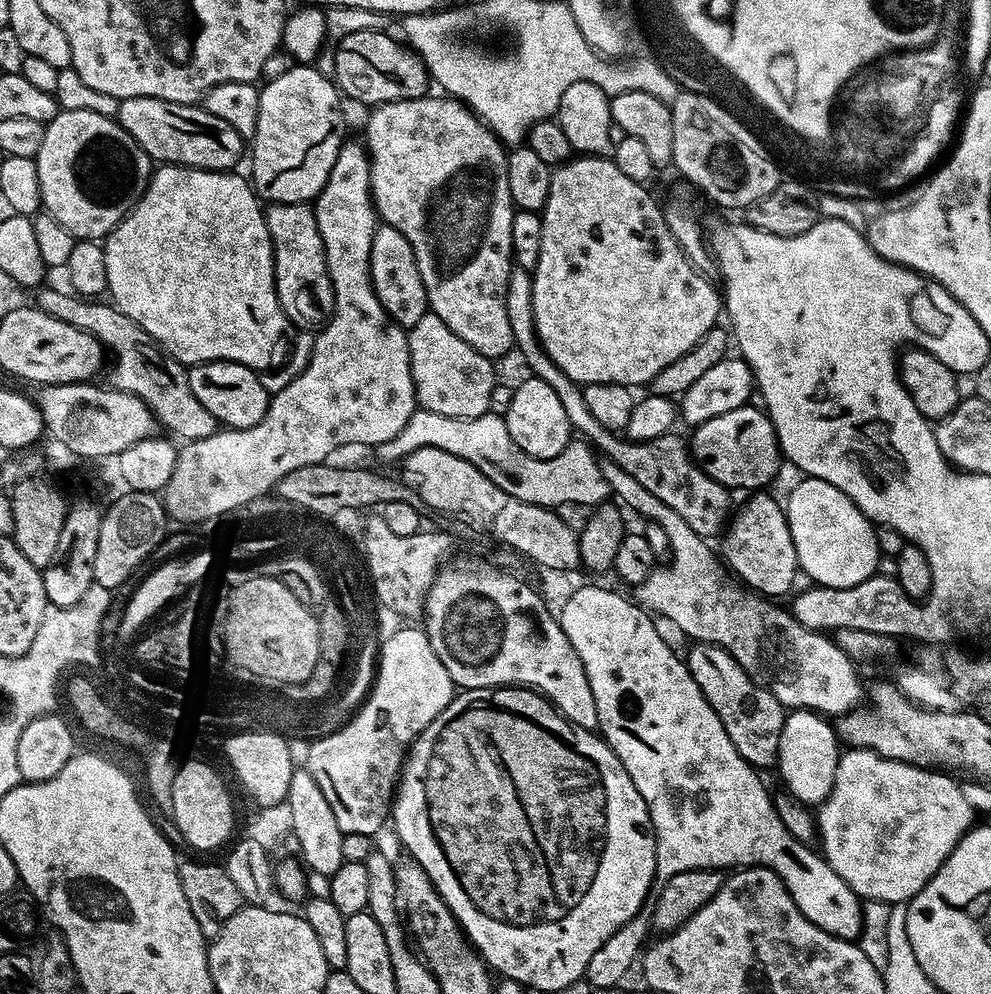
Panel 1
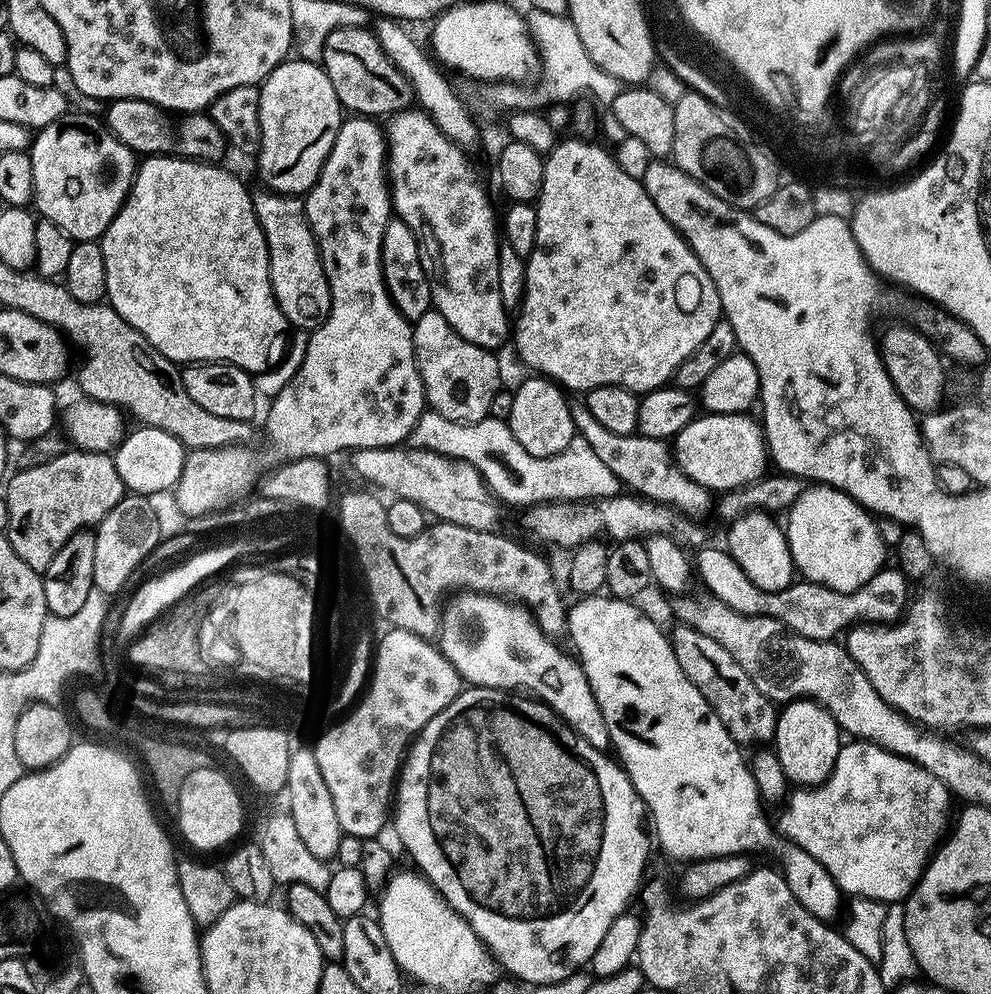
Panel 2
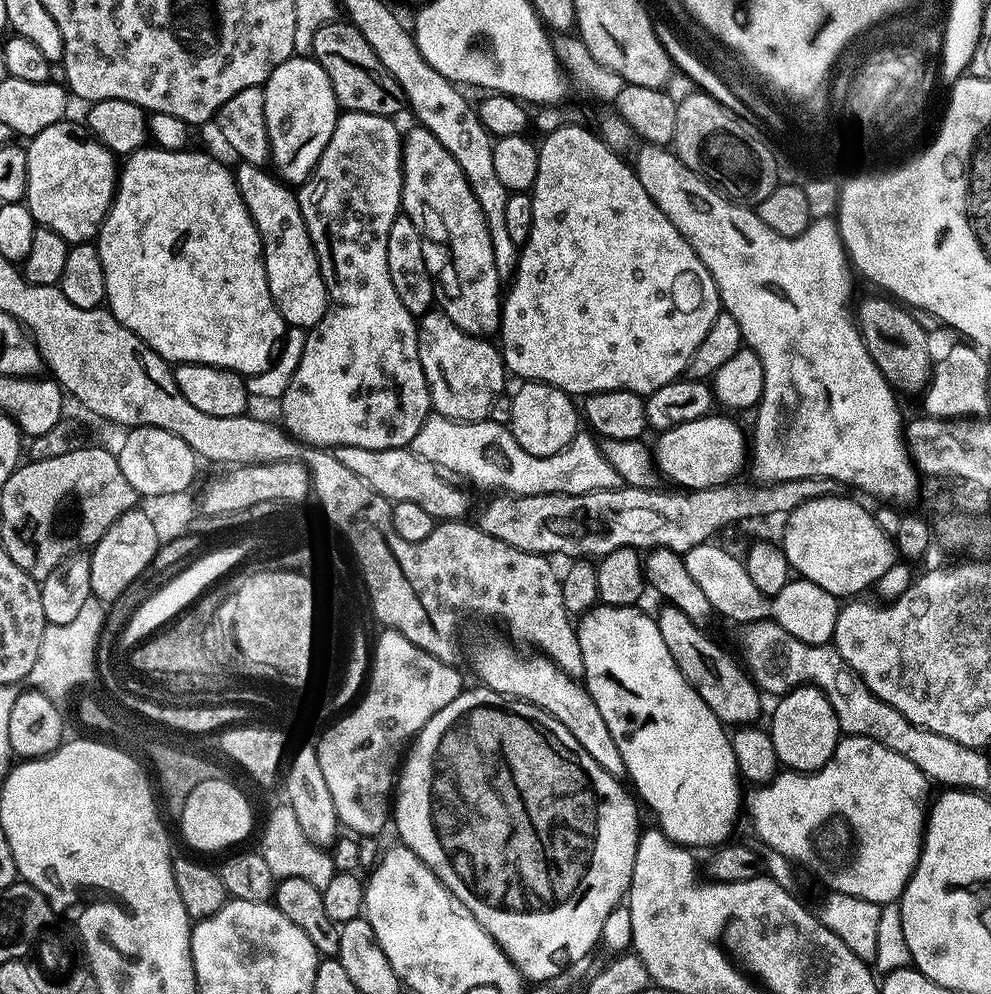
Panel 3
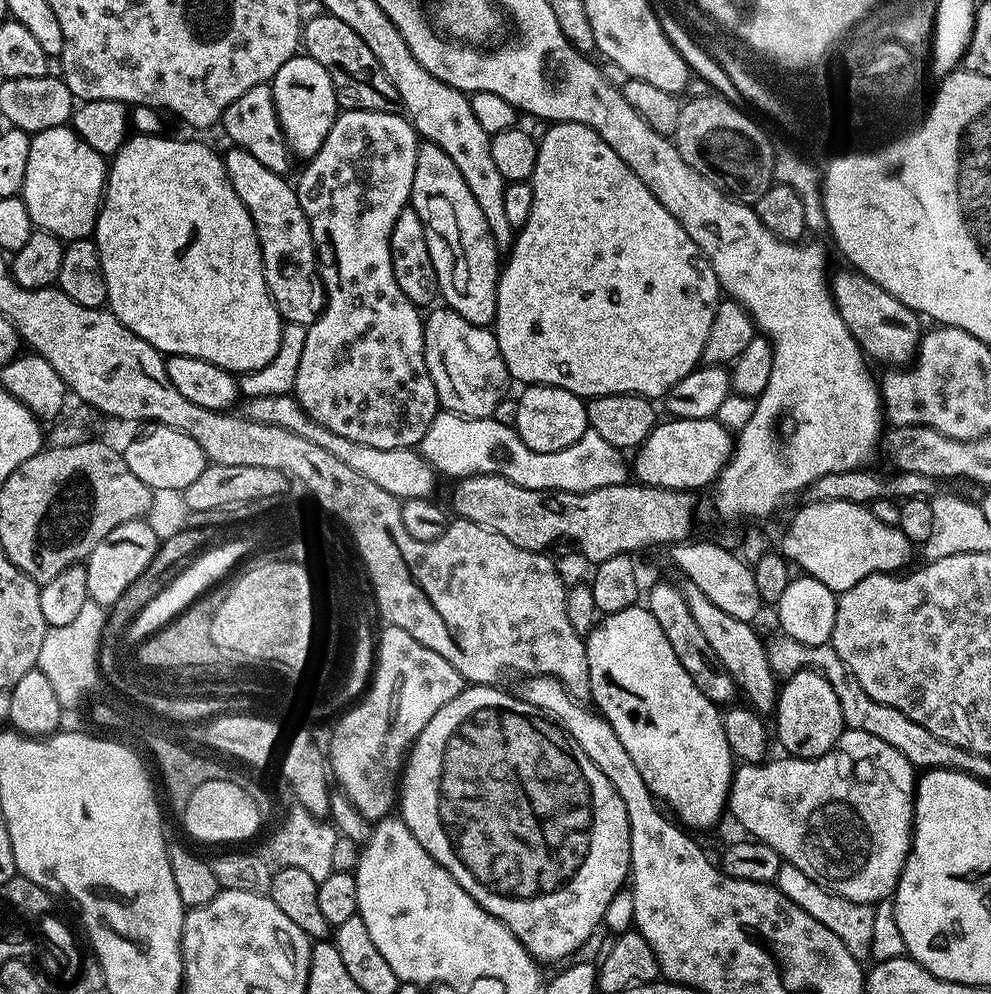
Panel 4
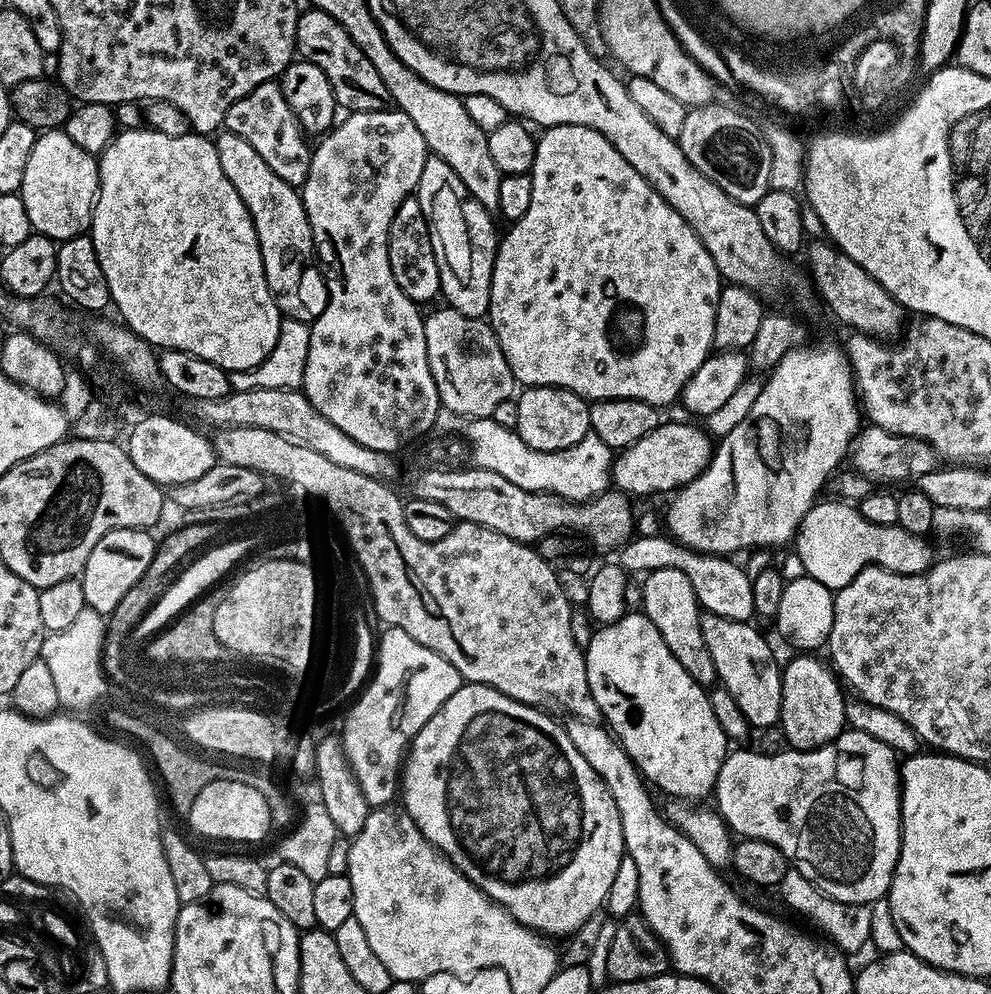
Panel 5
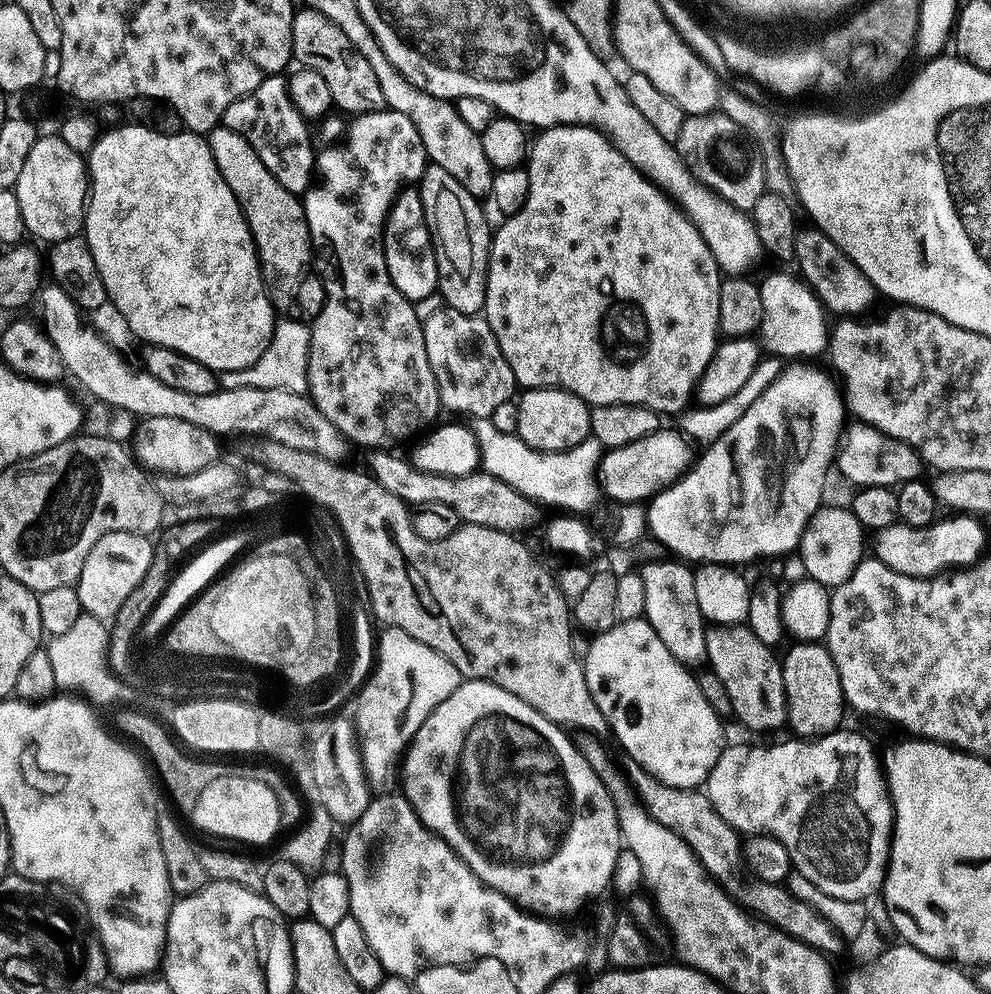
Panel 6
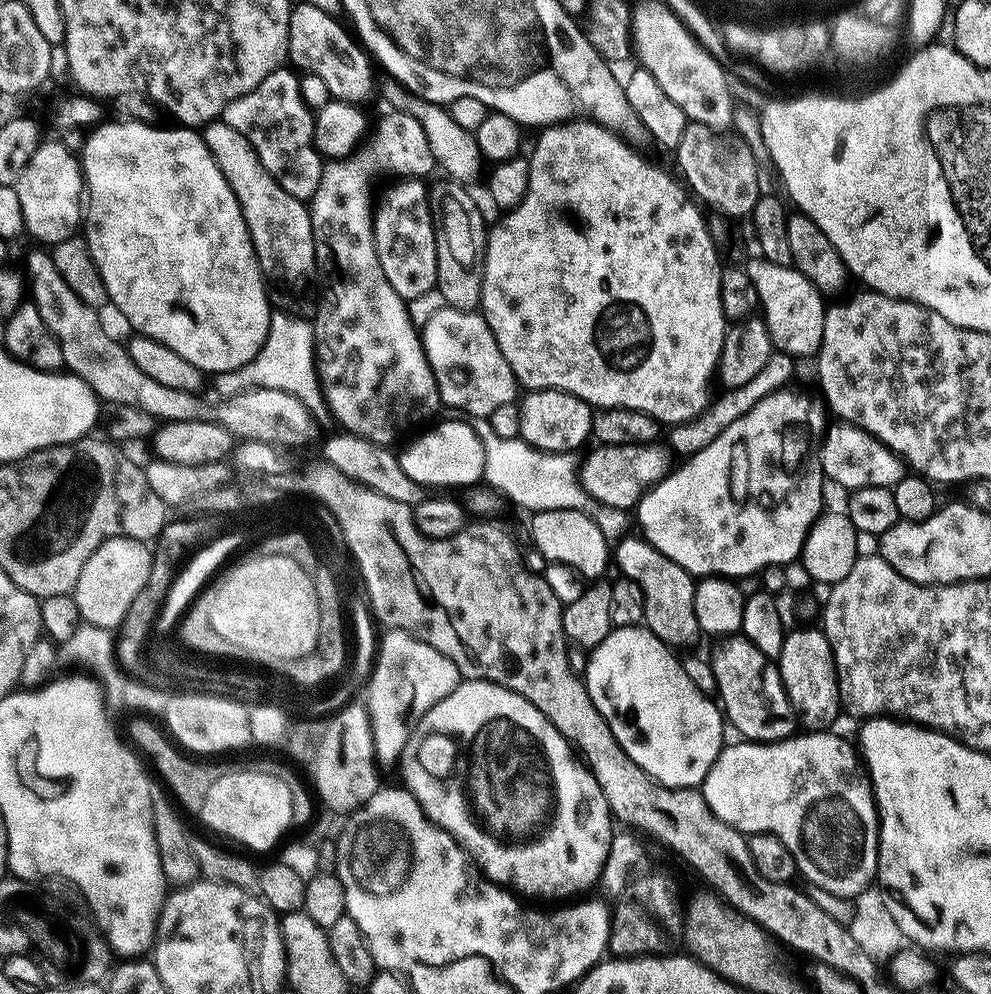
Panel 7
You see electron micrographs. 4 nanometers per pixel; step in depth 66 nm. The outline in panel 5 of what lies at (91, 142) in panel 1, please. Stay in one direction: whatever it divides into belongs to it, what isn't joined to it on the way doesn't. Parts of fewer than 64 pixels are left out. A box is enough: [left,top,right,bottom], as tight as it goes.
[18,130,100,242]

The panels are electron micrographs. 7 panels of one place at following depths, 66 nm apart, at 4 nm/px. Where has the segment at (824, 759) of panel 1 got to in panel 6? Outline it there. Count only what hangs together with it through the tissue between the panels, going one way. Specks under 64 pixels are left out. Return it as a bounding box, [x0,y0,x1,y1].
[782,642,846,738]

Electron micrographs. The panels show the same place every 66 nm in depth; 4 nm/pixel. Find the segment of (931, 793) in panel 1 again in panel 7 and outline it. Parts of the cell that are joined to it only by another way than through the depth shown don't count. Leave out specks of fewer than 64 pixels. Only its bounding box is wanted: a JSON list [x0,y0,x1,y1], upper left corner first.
[706,730,880,898]

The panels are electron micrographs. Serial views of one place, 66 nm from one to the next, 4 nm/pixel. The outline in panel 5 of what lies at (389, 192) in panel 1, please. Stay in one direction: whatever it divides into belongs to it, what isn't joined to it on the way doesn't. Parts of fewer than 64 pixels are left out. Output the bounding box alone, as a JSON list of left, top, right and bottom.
[414,155,498,320]

